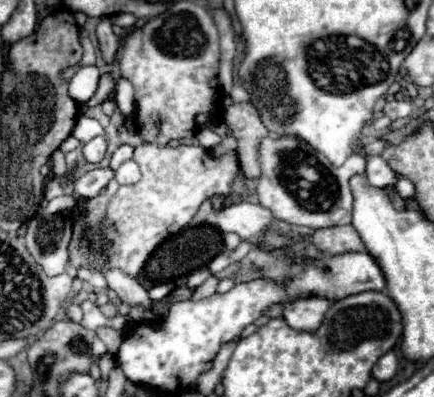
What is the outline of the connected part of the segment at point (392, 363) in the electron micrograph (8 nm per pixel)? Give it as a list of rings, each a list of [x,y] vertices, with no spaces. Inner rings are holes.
[[[389,351],[389,353],[385,353],[385,357],[381,357],[375,363],[371,375],[377,381],[389,381],[395,375],[395,371],[397,371],[397,355],[393,351]]]

